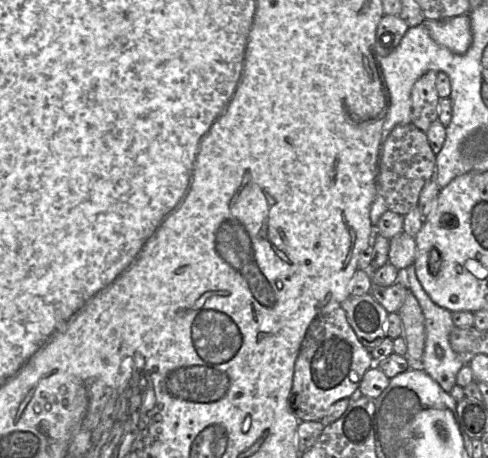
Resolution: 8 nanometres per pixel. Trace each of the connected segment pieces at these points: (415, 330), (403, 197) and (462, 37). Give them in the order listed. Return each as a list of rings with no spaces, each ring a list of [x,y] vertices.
[[[409,289],[398,314],[402,322],[402,337],[407,345],[405,358],[409,368],[422,369],[426,339],[425,319],[417,299]]]
[[[413,123],[392,129],[382,145],[378,174],[380,191],[388,210],[404,216],[412,208],[418,207],[421,190],[434,178],[436,156],[429,145],[427,133]]]
[[[468,14],[448,19],[424,20],[430,37],[452,53],[464,55],[472,44],[472,31]]]

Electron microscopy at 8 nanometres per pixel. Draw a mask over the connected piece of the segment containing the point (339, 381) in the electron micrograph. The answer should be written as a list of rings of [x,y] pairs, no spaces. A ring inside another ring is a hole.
[[[345,305],[331,306],[323,311],[311,324],[295,361],[293,385],[290,393],[292,411],[301,421],[320,421],[332,404],[343,398],[352,398],[364,373],[375,364],[375,360],[358,339],[347,320]]]

